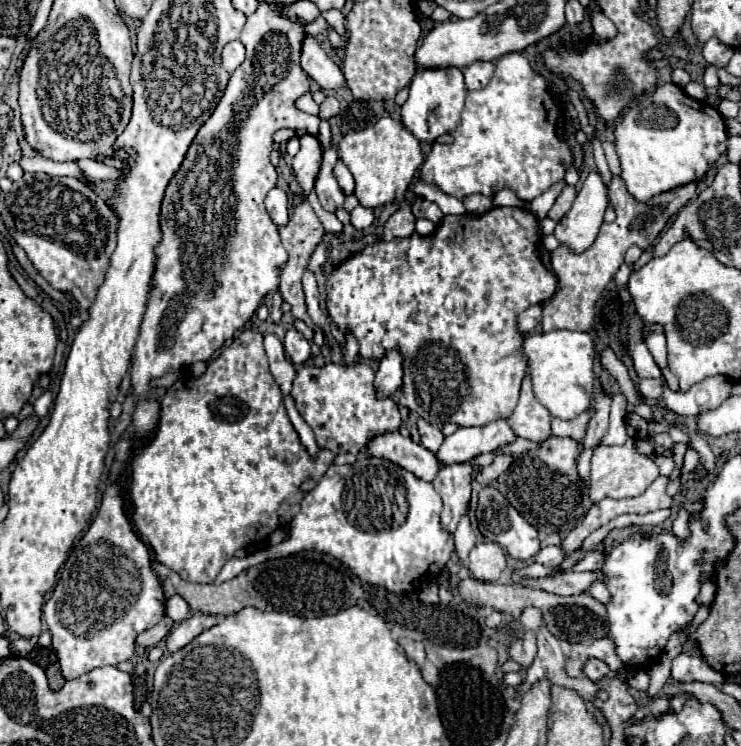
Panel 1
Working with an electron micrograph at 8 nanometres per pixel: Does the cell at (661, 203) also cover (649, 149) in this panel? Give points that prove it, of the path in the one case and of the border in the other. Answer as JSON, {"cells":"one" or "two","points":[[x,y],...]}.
{"cells":"two","points":[[620,176],[630,196],[633,196],[638,202],[647,202],[656,194],[667,192],[672,190],[672,188],[676,188],[676,186],[697,180]]}

